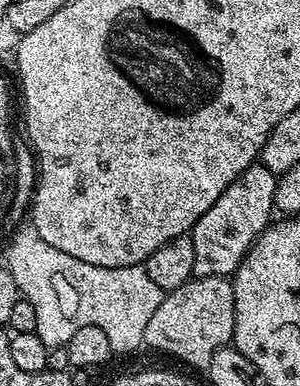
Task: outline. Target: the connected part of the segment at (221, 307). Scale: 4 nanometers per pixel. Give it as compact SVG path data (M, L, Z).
M215 275L214 277L191 278L187 283L183 283L178 289L167 292L164 299L154 309L150 322L144 326L143 346L153 347L156 351L161 351L164 355L173 355L176 359L181 359L184 363L189 363L192 367L207 368L210 357L218 349L229 346L234 333L234 321L236 320L236 310L234 309L234 289L231 278Z

